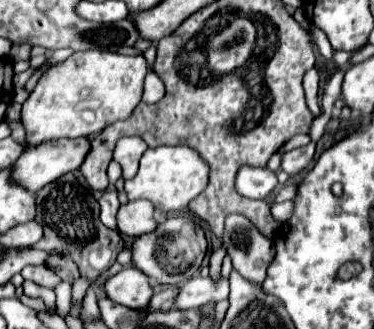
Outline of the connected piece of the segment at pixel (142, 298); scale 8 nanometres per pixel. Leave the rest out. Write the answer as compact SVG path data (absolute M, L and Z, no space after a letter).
M135 267L121 269L117 275L109 277L103 285L103 291L113 303L131 309L145 309L153 295L149 279Z

